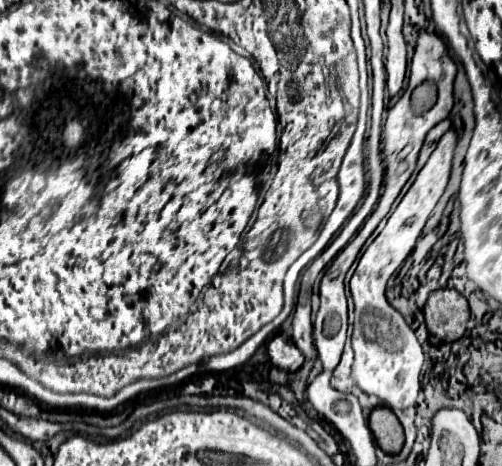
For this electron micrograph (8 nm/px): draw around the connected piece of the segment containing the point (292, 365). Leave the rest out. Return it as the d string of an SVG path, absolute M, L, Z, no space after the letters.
M276 334L268 346L268 356L270 356L270 362L276 366L276 368L282 368L286 372L296 372L302 364L304 364L304 356L302 352L296 348L296 344L292 342L292 338L288 334Z

